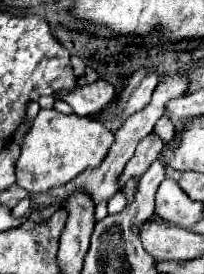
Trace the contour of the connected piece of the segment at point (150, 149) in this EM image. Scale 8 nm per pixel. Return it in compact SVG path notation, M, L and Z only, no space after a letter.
M156 133L146 135L146 137L138 143L134 157L126 163L126 167L124 167L124 177L120 179L120 185L124 185L124 183L128 181L128 177L142 177L142 173L146 173L146 169L148 169L150 163L160 155L162 149L164 149L164 141L162 141Z

